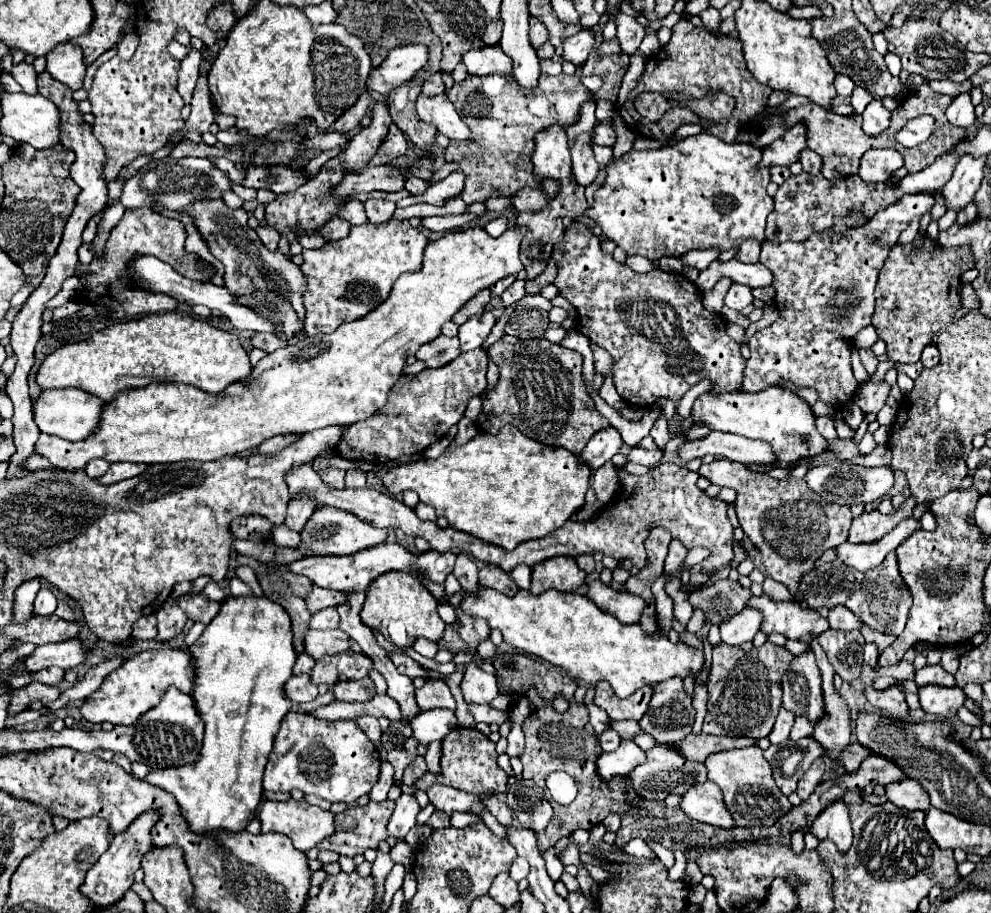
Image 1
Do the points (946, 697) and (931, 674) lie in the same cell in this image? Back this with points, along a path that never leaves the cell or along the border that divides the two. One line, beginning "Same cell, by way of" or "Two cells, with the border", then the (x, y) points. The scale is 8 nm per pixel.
Two cells, with the border (919, 688), (922, 688), (923, 686), (928, 686), (929, 684), (946, 687), (955, 687), (956, 685)

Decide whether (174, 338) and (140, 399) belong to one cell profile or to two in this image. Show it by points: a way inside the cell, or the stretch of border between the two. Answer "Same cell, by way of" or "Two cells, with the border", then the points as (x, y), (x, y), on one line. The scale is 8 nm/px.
Two cells, with the border (106, 403), (111, 402), (119, 392), (143, 389), (152, 383), (172, 382), (190, 384), (207, 392)

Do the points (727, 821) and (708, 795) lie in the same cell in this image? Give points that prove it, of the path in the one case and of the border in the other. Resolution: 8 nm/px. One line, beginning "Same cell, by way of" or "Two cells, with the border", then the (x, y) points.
Same cell, by way of (715, 812)

